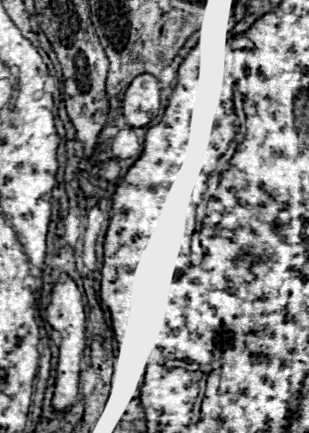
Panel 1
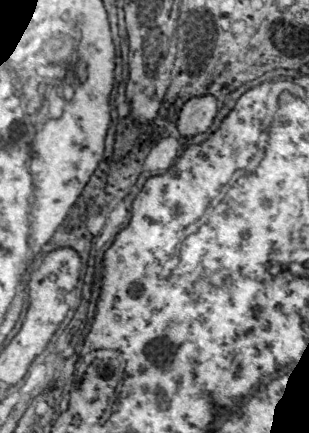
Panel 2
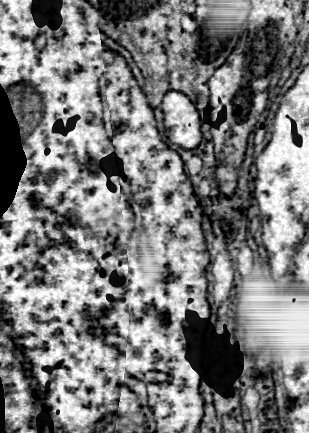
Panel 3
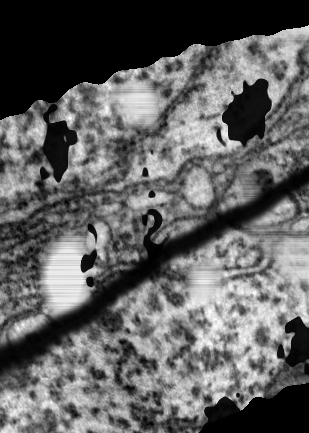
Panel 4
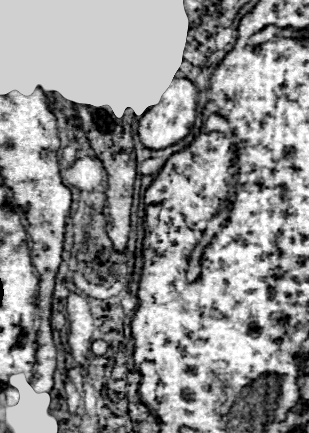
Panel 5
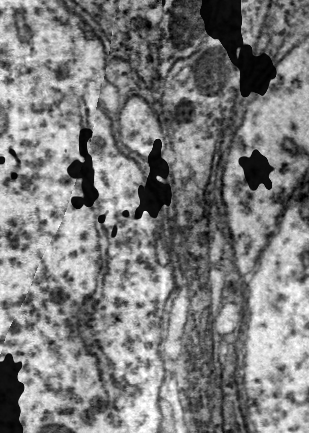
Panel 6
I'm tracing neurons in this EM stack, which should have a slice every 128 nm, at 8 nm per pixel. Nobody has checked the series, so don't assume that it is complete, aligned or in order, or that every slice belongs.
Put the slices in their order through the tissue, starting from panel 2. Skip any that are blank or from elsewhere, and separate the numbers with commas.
2, 1, 3, 6, 4, 5

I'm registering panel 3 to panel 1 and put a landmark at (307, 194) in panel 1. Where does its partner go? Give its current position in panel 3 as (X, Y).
(46, 172)

